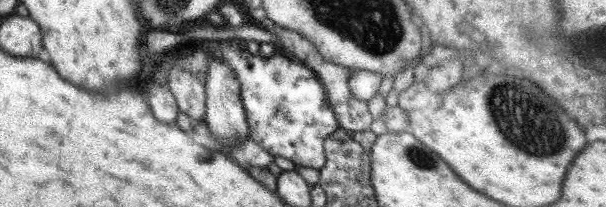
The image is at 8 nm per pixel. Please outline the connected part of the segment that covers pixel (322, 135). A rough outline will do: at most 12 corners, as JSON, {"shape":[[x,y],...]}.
{"shape":[[236,39],[165,56],[237,74],[250,138],[271,156],[321,170],[339,128],[314,72],[284,53],[255,56]]}

